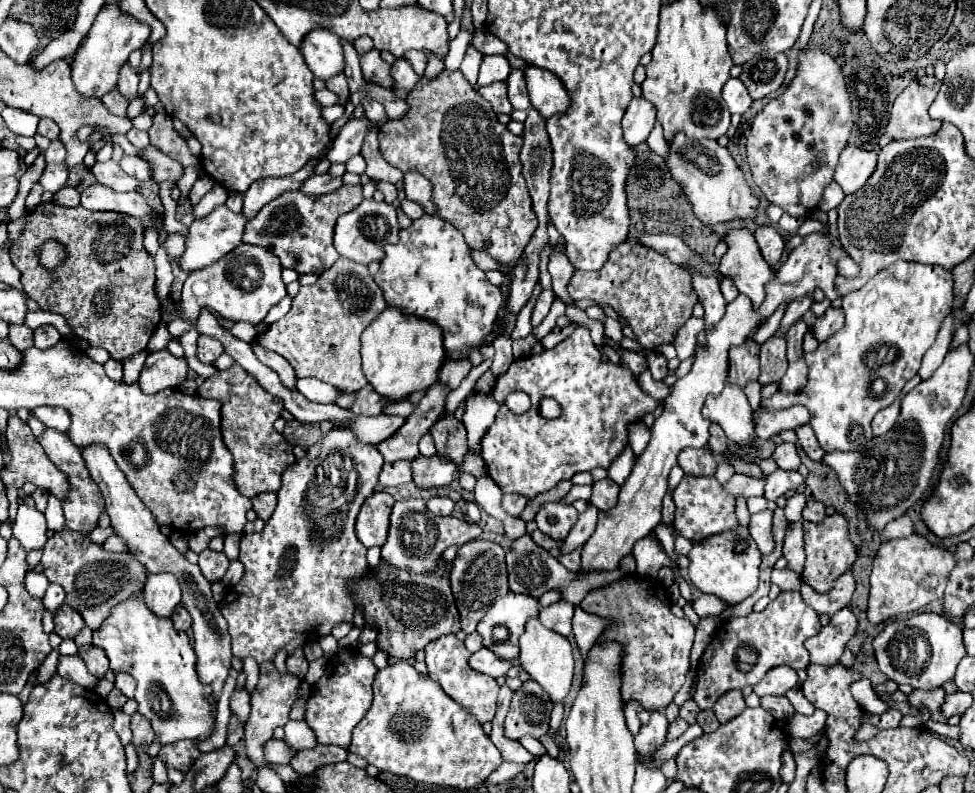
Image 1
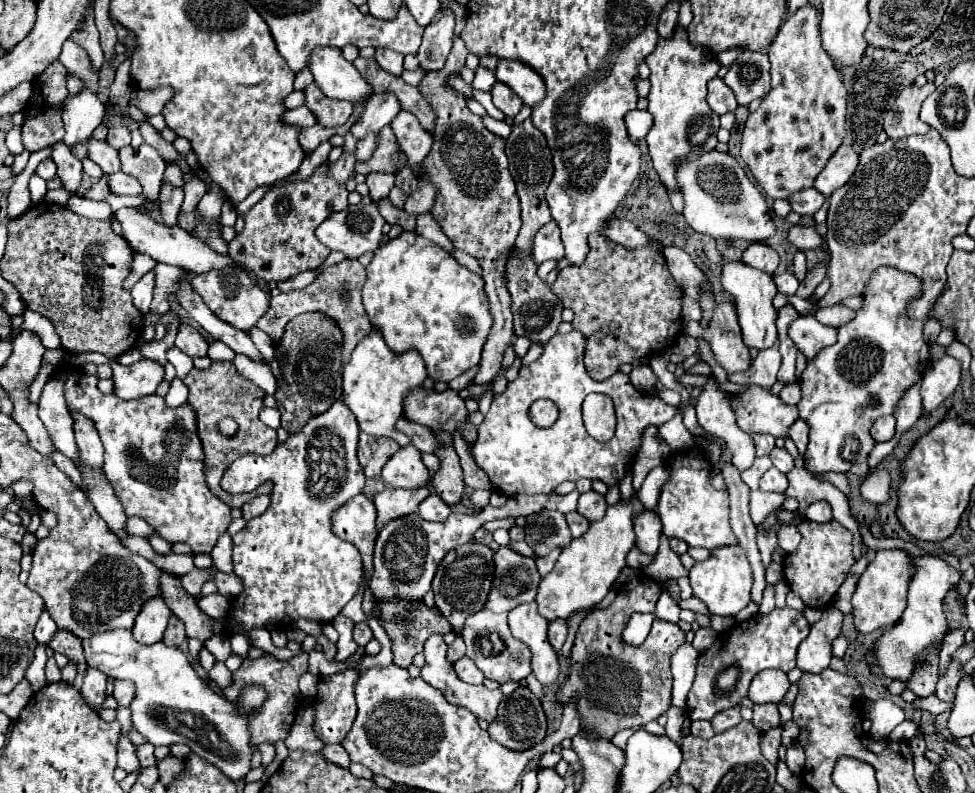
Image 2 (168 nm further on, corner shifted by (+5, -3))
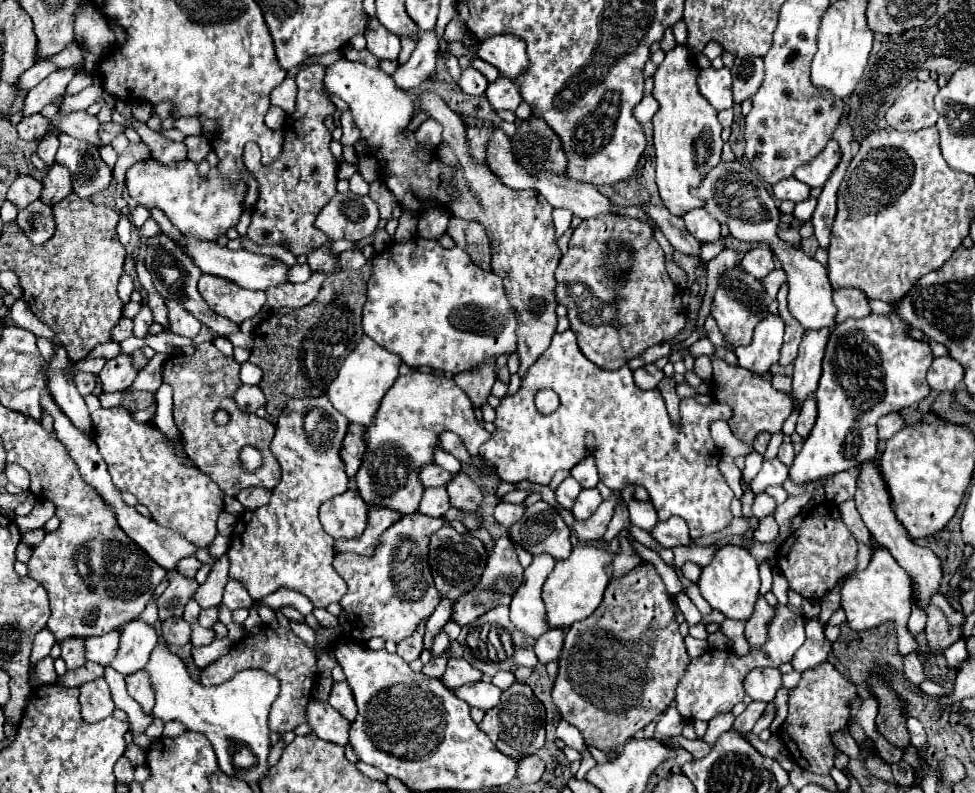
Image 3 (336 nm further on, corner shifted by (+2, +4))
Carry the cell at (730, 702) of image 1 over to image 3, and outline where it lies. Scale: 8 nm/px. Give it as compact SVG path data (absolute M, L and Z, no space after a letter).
M733 712L717 714L717 716L709 722L709 728L707 728L707 732L705 732L703 740L705 740L707 744L713 744L713 742L723 734L723 732L727 732L727 730L731 730L731 728L733 728L733 722L735 722Z

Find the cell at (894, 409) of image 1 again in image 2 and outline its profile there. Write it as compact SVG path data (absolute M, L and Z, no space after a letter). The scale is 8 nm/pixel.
M886 415L886 417L880 417L874 425L872 425L872 437L876 441L890 441L894 437L894 425L896 425L896 419L894 415Z

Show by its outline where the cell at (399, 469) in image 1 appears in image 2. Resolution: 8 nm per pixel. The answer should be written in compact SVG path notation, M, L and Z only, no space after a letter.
M414 445L400 447L382 469L382 481L390 489L418 489L426 487L430 479L432 475L426 471L420 459L420 451Z

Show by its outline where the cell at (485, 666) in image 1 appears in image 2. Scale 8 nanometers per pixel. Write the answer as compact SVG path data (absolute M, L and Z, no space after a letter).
M462 657L454 663L454 671L458 675L458 679L462 679L464 683L470 683L470 685L482 685L484 681L484 673L476 667L474 661L470 661L468 657Z

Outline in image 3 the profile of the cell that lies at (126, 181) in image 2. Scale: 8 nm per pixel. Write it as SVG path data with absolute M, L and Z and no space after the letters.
M157 160L137 162L127 170L127 190L145 208L163 204L165 216L181 230L183 236L193 236L201 240L217 240L231 226L239 222L243 210L245 188L241 184L229 184L217 176L217 170L209 170L207 180L199 176L197 164L183 160L177 164L161 164Z

